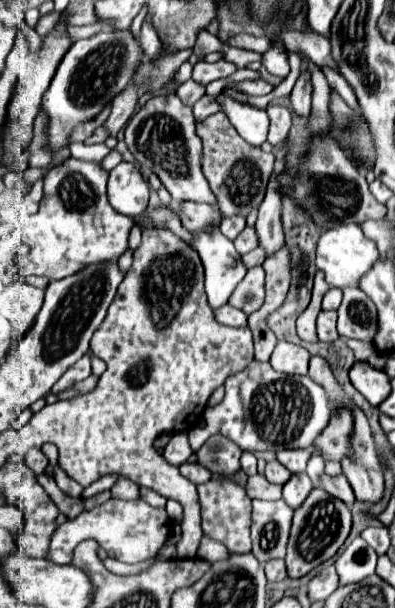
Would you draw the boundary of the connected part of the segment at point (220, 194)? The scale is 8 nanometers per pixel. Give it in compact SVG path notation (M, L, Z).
M224 112L208 116L196 124L196 132L202 140L202 172L218 198L222 216L248 216L254 206L260 206L274 168L274 154L266 154L260 146L252 146L234 130Z

